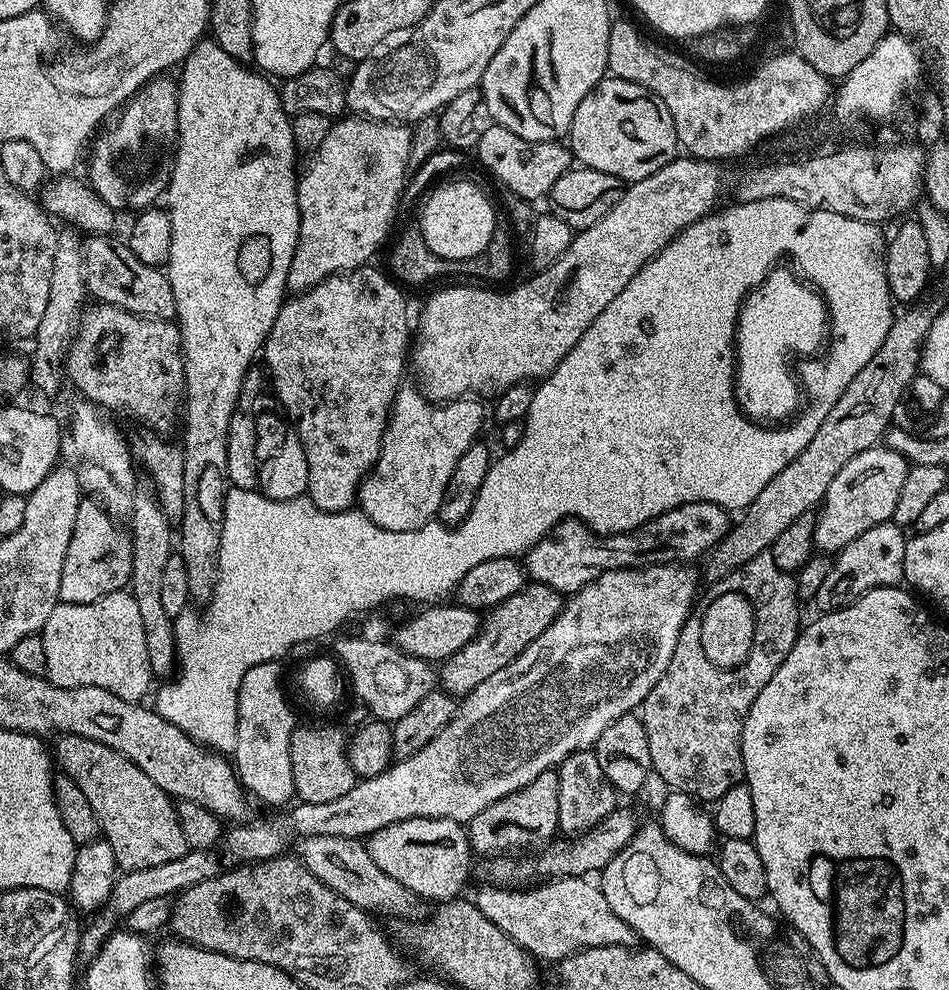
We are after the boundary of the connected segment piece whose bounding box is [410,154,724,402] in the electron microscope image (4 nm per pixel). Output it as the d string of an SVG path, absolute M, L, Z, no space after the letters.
M684 154L672 160L666 166L662 166L662 170L650 174L650 178L631 181L625 187L622 198L603 218L598 222L594 222L594 226L581 228L573 235L570 242L570 250L566 250L566 254L562 254L562 258L558 258L558 262L554 262L549 268L539 269L535 274L532 274L536 276L530 277L525 284L520 284L517 288L510 289L509 292L491 292L488 289L491 287L488 286L472 286L476 288L467 288L464 285L467 283L464 282L453 283L456 284L453 288L438 289L425 302L424 309L420 312L420 333L417 336L415 333L414 347L410 352L410 364L411 367L412 364L416 367L416 376L420 379L418 384L422 389L423 395L433 402L458 400L467 397L469 394L475 394L480 398L485 398L484 396L492 398L499 393L507 391L508 388L515 384L539 382L544 377L550 375L558 366L558 362L562 362L562 358L566 358L566 354L570 354L570 350L576 345L578 338L582 338L582 334L586 334L590 322L594 322L594 318L598 318L598 314L602 314L602 310L606 310L606 306L610 306L610 302L614 302L614 298L618 298L618 294L622 294L622 290L626 290L626 286L630 283L630 278L634 278L634 274L638 274L638 270L642 270L642 266L646 266L646 262L654 259L679 232L686 230L686 226L698 222L703 216L709 215L717 207L716 199L719 198L720 187L724 184L723 178L720 177L720 168L721 165L719 163L710 160L697 160Z

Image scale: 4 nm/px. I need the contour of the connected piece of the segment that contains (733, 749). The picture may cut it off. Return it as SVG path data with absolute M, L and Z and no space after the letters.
M771 551L758 554L746 562L738 570L734 570L726 578L711 581L707 585L709 601L727 592L737 592L748 599L753 606L756 619L754 626L753 648L749 656L736 668L722 669L710 662L702 650L702 620L704 608L693 607L686 618L682 630L678 634L678 642L674 645L674 654L670 658L670 666L666 666L666 674L654 682L654 690L646 694L642 705L642 719L646 730L646 742L650 742L650 762L653 773L661 776L674 792L685 792L697 801L715 802L736 784L744 780L744 763L742 762L742 730L746 722L746 714L750 714L750 706L754 706L754 698L762 694L762 686L774 678L778 666L786 662L786 654L794 650L794 642L802 631L800 624L800 607L802 601L796 589L796 578L793 573L782 570L778 562L774 562Z

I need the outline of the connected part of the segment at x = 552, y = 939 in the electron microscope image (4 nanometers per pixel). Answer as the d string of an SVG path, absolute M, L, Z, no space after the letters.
M561 876L559 878L548 878L535 886L517 886L515 888L505 888L503 886L484 886L474 902L498 930L505 932L518 946L522 946L537 961L552 960L559 962L573 956L576 952L583 951L584 948L598 948L600 946L622 946L627 948L637 943L636 932L614 910L610 910L610 902L606 902L603 891L599 887L592 885L593 881L588 878L578 876Z

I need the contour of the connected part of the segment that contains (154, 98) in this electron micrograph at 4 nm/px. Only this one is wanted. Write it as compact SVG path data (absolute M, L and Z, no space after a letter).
M153 78L136 91L127 104L119 109L118 115L115 117L116 124L110 125L108 132L101 131L91 145L91 148L93 147L92 157L88 160L86 180L98 198L112 209L143 210L155 205L159 201L156 199L159 196L161 199L168 191L168 172L160 167L163 164L165 167L166 161L173 155L176 146L176 131L178 130L178 94L176 89L178 84L175 79L164 79L168 78Z

